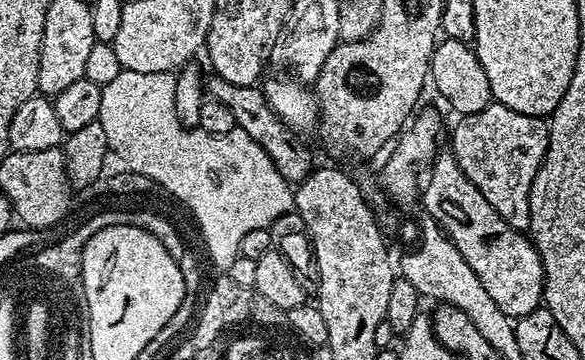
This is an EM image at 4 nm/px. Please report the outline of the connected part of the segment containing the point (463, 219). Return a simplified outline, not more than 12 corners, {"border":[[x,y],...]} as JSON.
{"border":[[452,153],[419,195],[495,305],[536,311],[545,270]]}

